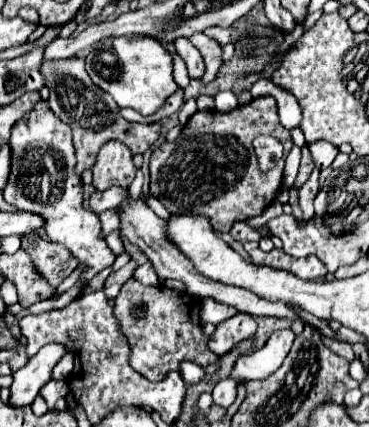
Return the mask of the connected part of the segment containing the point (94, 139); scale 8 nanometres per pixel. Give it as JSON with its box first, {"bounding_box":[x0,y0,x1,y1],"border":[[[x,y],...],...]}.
{"bounding_box":[41,57,159,175],"border":[[[71,57],[71,59],[59,59],[59,61],[43,61],[41,71],[45,75],[45,83],[49,87],[49,107],[51,111],[71,127],[73,131],[73,145],[75,145],[75,173],[81,175],[83,169],[91,169],[95,163],[95,155],[99,147],[107,139],[119,139],[123,141],[133,153],[143,153],[149,149],[157,137],[159,137],[159,125],[157,123],[129,123],[119,115],[119,107],[105,105],[99,101],[101,91],[91,83],[87,71],[85,71],[85,61],[81,57]]]}

